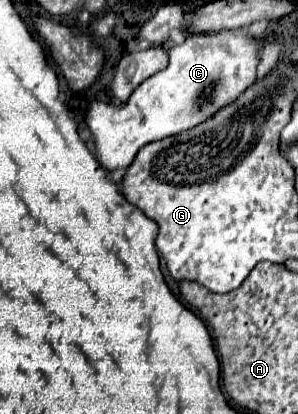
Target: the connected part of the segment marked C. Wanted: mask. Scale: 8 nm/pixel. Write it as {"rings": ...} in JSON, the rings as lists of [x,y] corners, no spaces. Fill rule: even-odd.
{"rings":[[[247,31],[191,33],[181,45],[169,49],[169,65],[145,79],[125,105],[91,103],[85,121],[95,139],[99,163],[107,171],[129,167],[143,145],[187,131],[207,121],[227,103],[233,103],[255,83],[263,43],[263,37]]]}

